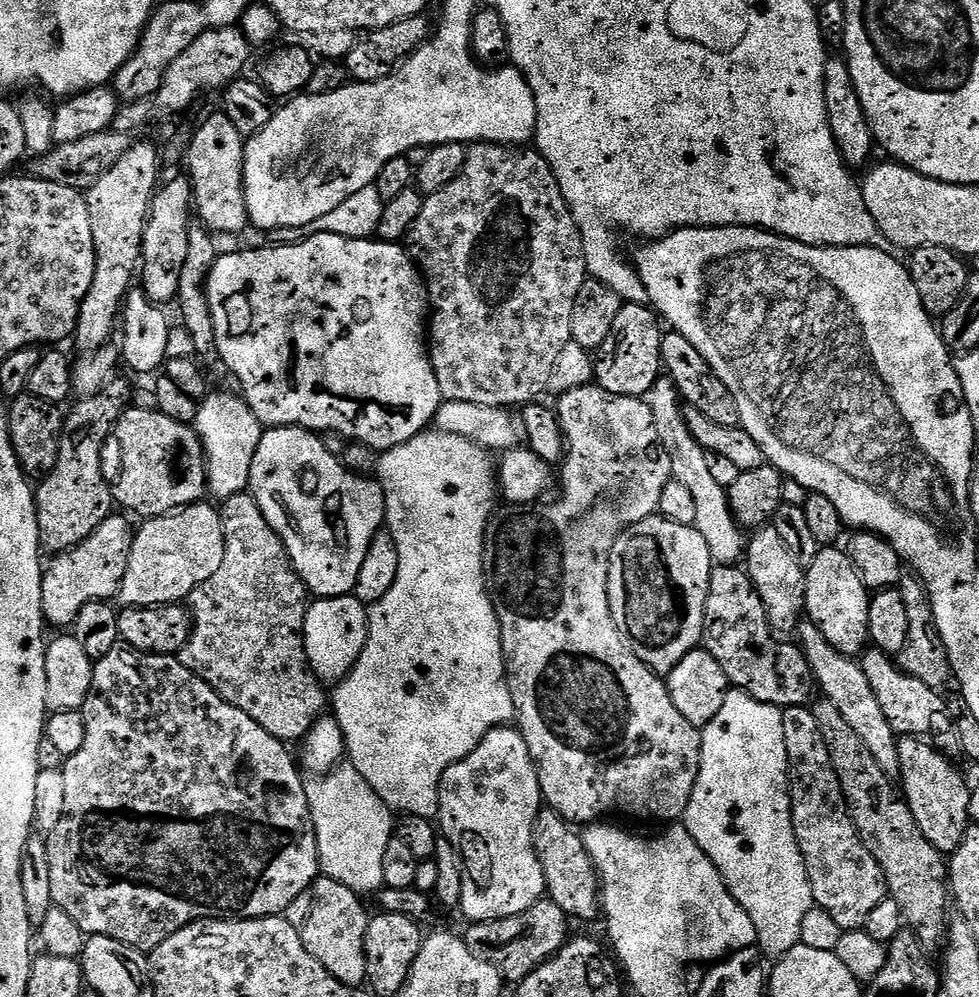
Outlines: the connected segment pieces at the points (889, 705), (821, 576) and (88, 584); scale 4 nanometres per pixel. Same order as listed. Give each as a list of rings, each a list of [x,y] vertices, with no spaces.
[[[869,647],[867,651],[863,653],[859,657],[859,662],[860,662],[860,668],[864,671],[866,674],[866,678],[870,678],[870,690],[874,690],[874,698],[878,698],[878,706],[882,706],[882,714],[886,714],[886,718],[890,722],[890,726],[892,729],[898,733],[901,737],[905,736],[919,736],[921,738],[927,737],[929,734],[927,733],[928,731],[931,730],[932,727],[935,726],[936,723],[939,722],[940,720],[940,712],[942,716],[942,709],[945,707],[946,700],[945,697],[941,695],[937,689],[931,688],[930,686],[926,686],[926,682],[922,682],[918,678],[914,678],[913,676],[908,676],[907,673],[905,673],[901,668],[899,668],[897,661],[893,659],[893,657],[887,656],[884,651],[881,650],[881,648],[874,648],[874,647]]]
[[[824,546],[807,565],[804,582],[804,606],[811,623],[818,625],[822,634],[835,648],[855,657],[865,651],[869,643],[870,589],[858,578],[856,568],[850,562],[847,551],[840,546]]]
[[[113,514],[107,516],[78,546],[65,552],[57,552],[47,561],[42,578],[42,610],[44,619],[56,630],[64,630],[75,625],[82,606],[98,600],[111,601],[122,586],[122,578],[126,578],[126,566],[130,562],[134,524],[127,515]]]

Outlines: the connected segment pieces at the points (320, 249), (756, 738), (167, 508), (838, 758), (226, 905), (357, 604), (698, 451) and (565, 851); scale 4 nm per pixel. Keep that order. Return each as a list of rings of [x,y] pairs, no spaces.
[[[318,234],[317,236],[309,236],[308,239],[298,242],[297,244],[278,244],[275,246],[259,246],[260,248],[252,248],[249,252],[228,252],[217,255],[214,266],[208,275],[208,301],[210,302],[210,310],[214,318],[214,334],[216,335],[216,354],[217,357],[241,380],[242,383],[248,387],[246,399],[248,405],[252,408],[252,413],[258,417],[261,425],[271,426],[274,428],[286,428],[295,426],[298,428],[306,428],[317,434],[325,434],[324,432],[337,432],[340,436],[345,436],[345,441],[355,442],[357,444],[365,444],[370,446],[378,454],[383,454],[388,449],[398,446],[402,442],[406,442],[410,438],[414,438],[420,432],[425,431],[435,421],[436,412],[440,409],[442,397],[438,390],[438,378],[432,369],[432,362],[430,359],[430,348],[420,335],[425,335],[426,332],[426,317],[430,312],[430,305],[428,302],[428,290],[424,282],[423,275],[416,266],[415,260],[411,259],[403,247],[396,242],[385,242],[379,238],[366,240],[347,240],[338,234]]]
[[[729,690],[726,702],[722,702],[722,710],[718,710],[702,730],[698,778],[682,817],[682,823],[694,842],[722,874],[732,897],[750,914],[761,953],[771,958],[784,956],[800,943],[802,921],[814,906],[806,865],[792,825],[783,717],[783,711],[773,704],[758,702],[758,698],[739,690]]]
[[[129,406],[116,424],[114,440],[120,443],[120,477],[114,480],[114,500],[125,513],[139,518],[164,516],[205,499],[208,462],[195,427],[179,424],[152,406]]]
[[[827,698],[818,700],[811,705],[811,710],[818,722],[818,730],[822,730],[826,750],[830,750],[830,762],[834,766],[834,774],[838,774],[842,794],[848,803],[848,813],[860,831],[866,850],[870,850],[878,862],[886,878],[888,896],[898,902],[905,925],[920,939],[925,949],[932,950],[945,935],[944,907],[950,904],[945,853],[926,842],[926,834],[918,830],[918,822],[914,822],[914,814],[901,789],[892,785],[895,783],[885,774],[882,766],[878,766],[874,754],[866,750],[862,738],[846,726],[846,718],[838,714],[838,706]]]
[[[117,646],[114,650],[110,650],[110,654],[106,654],[101,660],[95,661],[92,665],[92,689],[86,698],[82,711],[86,722],[86,738],[82,741],[82,747],[79,748],[78,754],[67,757],[62,767],[66,778],[66,810],[62,814],[62,822],[58,822],[58,826],[54,826],[54,830],[47,833],[46,839],[48,841],[48,853],[50,854],[50,894],[52,895],[52,903],[55,907],[66,910],[66,914],[70,914],[70,918],[74,918],[74,922],[78,922],[78,926],[82,926],[85,934],[114,938],[126,946],[135,948],[137,952],[150,954],[155,948],[162,946],[162,942],[166,942],[166,938],[170,938],[170,934],[174,934],[186,927],[187,924],[194,924],[198,920],[257,920],[267,916],[284,916],[290,905],[321,875],[318,842],[316,841],[316,831],[308,805],[306,780],[305,777],[300,777],[302,768],[297,757],[295,760],[288,753],[289,745],[285,741],[274,738],[274,734],[266,734],[266,730],[262,730],[262,726],[258,726],[258,722],[254,722],[254,718],[250,718],[250,714],[238,710],[238,706],[234,706],[230,702],[226,702],[205,680],[198,678],[198,674],[186,670],[186,666],[182,666],[182,662],[175,655],[138,652],[135,648],[127,646]]]
[[[354,594],[321,596],[313,599],[304,619],[304,649],[312,673],[325,686],[335,686],[347,678],[358,662],[368,637],[369,605],[363,604]]]
[[[667,374],[661,375],[648,391],[646,399],[650,406],[650,414],[654,414],[654,426],[658,426],[658,438],[666,454],[670,454],[672,475],[678,482],[682,482],[682,486],[686,486],[694,497],[694,527],[700,531],[702,538],[706,538],[706,546],[710,546],[710,554],[717,565],[735,565],[739,561],[736,559],[739,556],[741,559],[746,552],[746,536],[743,536],[745,533],[732,517],[726,489],[718,486],[718,481],[711,476],[709,468],[706,467],[704,448],[698,446],[698,442],[694,442],[694,434],[686,430],[680,393],[676,391],[672,379]]]
[[[547,806],[541,807],[536,818],[536,856],[542,866],[547,899],[553,900],[570,918],[592,920],[598,916],[602,908],[598,899],[598,877],[584,849],[583,835]]]

